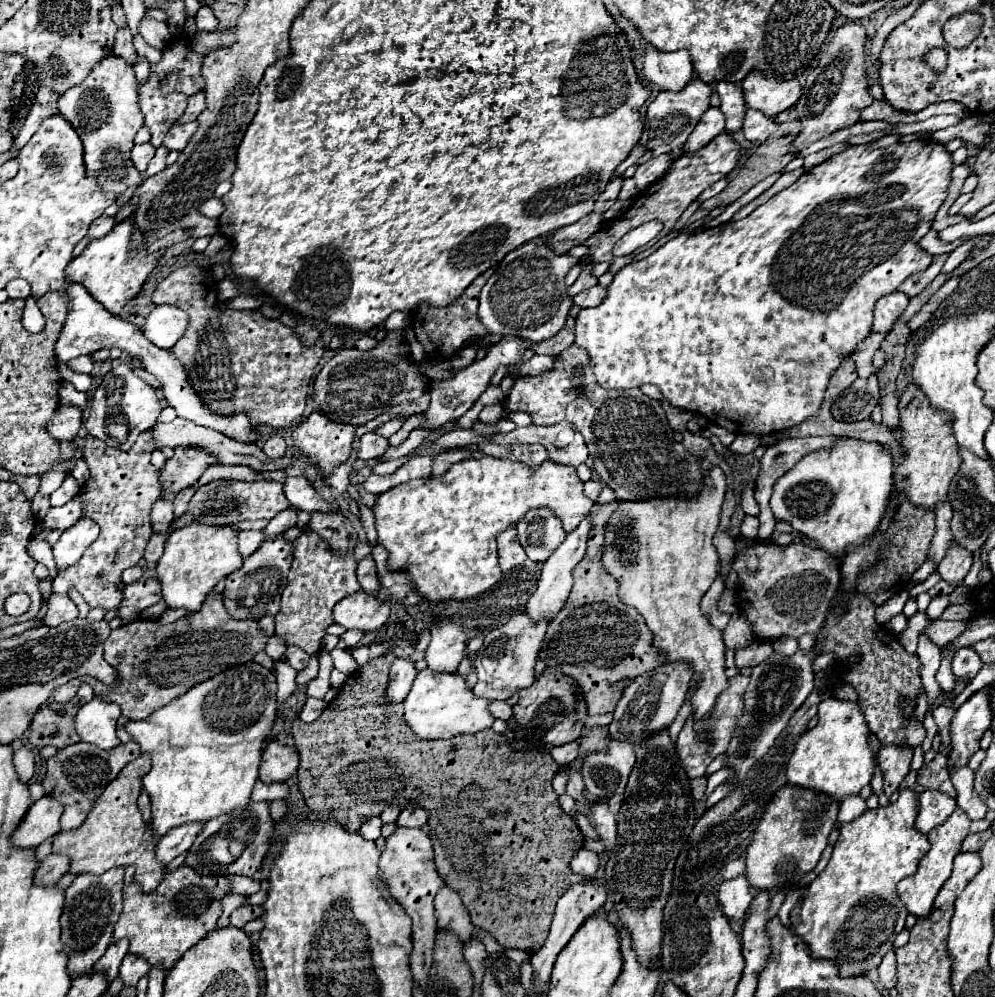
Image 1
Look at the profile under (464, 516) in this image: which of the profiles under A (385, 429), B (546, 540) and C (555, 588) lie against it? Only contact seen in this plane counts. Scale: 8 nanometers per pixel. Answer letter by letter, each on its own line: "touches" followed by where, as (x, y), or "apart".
A: apart
B: touches (550, 511)
C: touches (579, 522)

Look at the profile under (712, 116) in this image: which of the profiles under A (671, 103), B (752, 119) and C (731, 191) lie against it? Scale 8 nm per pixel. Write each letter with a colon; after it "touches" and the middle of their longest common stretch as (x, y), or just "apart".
A: touches (693, 128)
B: apart
C: apart

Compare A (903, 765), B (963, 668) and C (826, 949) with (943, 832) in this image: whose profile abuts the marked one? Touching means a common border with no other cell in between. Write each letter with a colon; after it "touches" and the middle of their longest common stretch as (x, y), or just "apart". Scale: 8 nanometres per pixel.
A: apart
B: apart
C: touches (911, 875)

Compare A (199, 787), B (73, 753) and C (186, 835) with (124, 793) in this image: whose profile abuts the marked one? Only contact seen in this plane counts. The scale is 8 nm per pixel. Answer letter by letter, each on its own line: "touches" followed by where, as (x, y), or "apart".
A: touches (146, 770)
B: touches (101, 794)
C: touches (154, 854)

